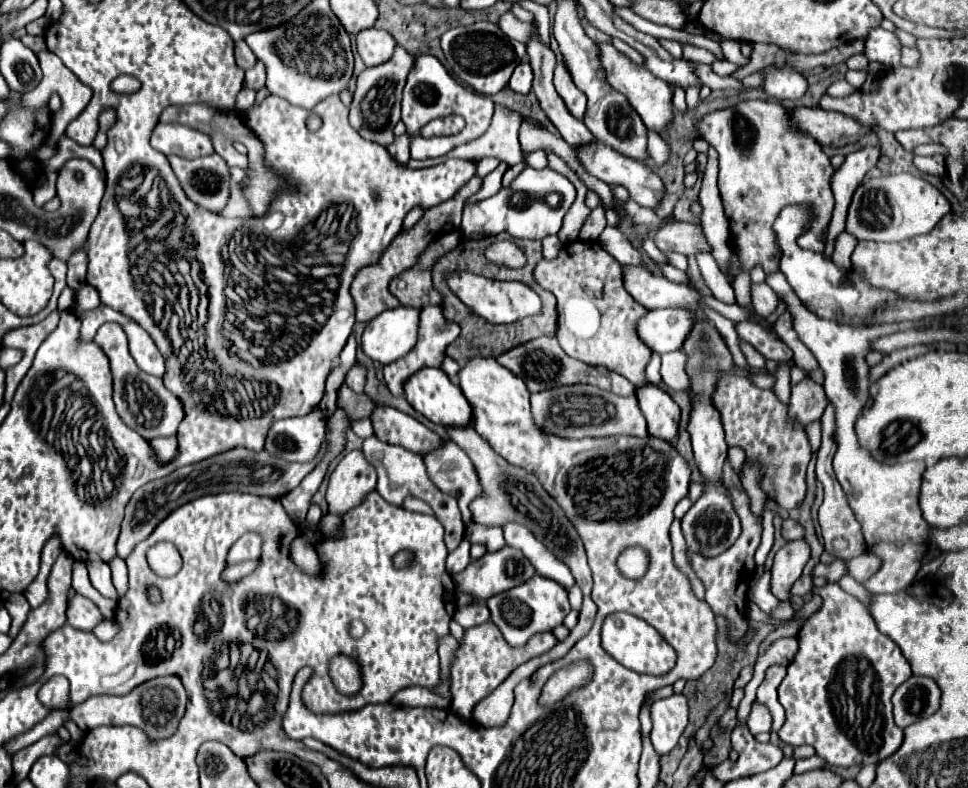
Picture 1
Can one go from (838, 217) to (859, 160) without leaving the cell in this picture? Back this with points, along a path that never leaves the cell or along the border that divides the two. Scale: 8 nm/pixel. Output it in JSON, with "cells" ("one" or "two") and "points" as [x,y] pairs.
{"cells":"one","points":[[858,171]]}

